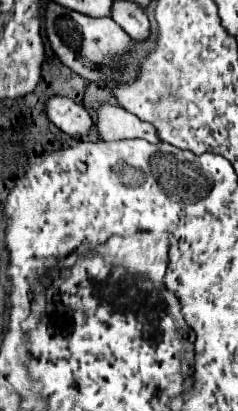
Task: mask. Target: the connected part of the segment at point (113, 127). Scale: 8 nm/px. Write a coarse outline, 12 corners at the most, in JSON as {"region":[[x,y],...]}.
{"region":[[118,105],[96,107],[102,141],[160,141],[150,123]]}

